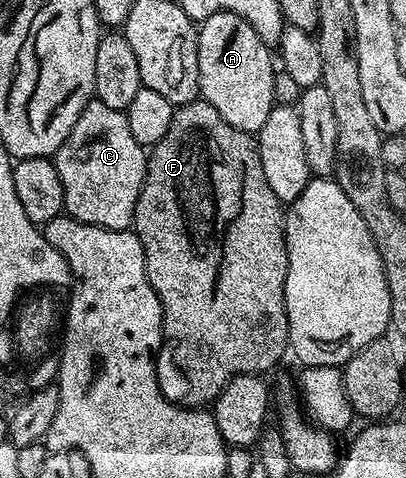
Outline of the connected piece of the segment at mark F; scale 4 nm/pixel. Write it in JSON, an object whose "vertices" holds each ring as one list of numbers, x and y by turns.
{"vertices":[[204,100,188,102,174,109,171,116,171,128,167,136,159,140,148,151,145,164,145,179,139,192,139,200,133,213,133,233,139,236,143,244,145,271,151,288,159,296,161,305,161,348,156,351,157,383,163,396,169,402,186,408,201,408,212,404,222,388,235,376,240,374,264,375,281,357,289,345,289,321,285,307,285,285,287,284,287,244,285,243,285,215,283,203,271,192,267,176,263,176,263,160,259,156,256,137,245,130,235,128,211,108]]}

